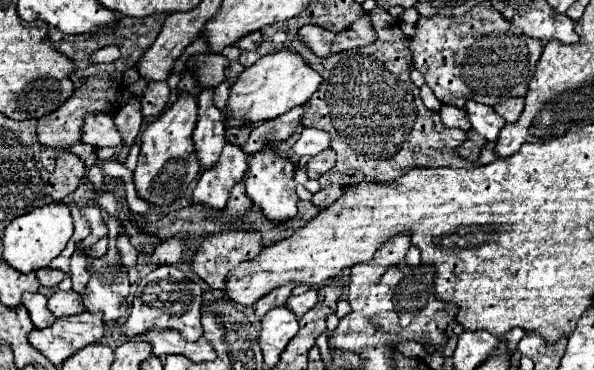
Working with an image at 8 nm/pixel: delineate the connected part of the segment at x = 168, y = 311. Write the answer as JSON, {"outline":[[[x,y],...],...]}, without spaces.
{"outline":[[[176,267],[154,269],[138,281],[132,311],[126,323],[122,325],[122,333],[132,337],[138,333],[146,333],[152,327],[162,327],[162,329],[178,329],[188,341],[196,341],[202,337],[200,305],[202,305],[202,289],[198,283],[190,281]]]}

